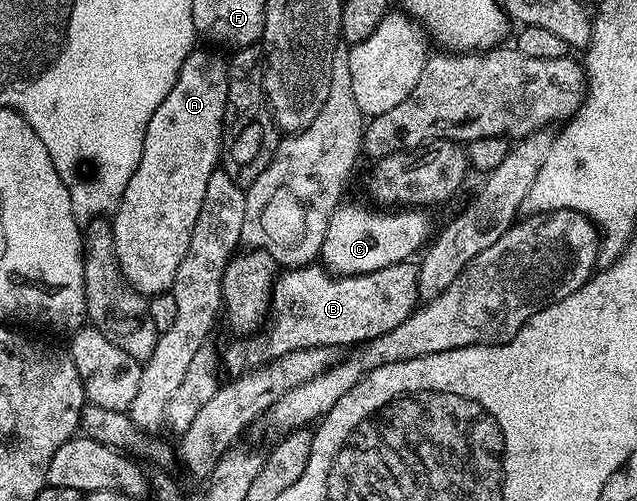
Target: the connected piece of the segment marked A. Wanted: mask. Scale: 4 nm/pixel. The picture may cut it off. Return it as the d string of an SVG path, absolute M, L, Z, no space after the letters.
M196 48L185 64L181 64L181 72L169 96L161 100L157 112L153 112L149 120L149 128L145 128L145 144L137 172L133 172L129 184L125 184L125 192L110 219L121 272L128 284L141 295L168 293L177 276L177 268L181 268L181 260L185 260L185 252L189 252L189 240L193 236L197 216L201 216L201 204L205 204L209 176L217 172L221 162L223 113L228 92L227 62L207 50Z

